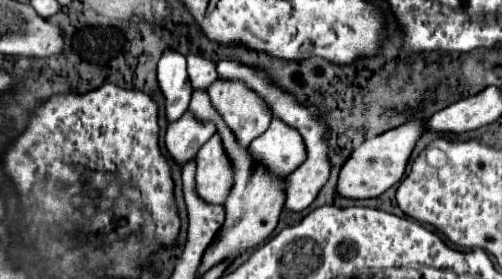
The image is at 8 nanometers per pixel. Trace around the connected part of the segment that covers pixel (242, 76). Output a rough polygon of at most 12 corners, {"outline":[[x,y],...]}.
{"outline":[[218,62],[218,80],[254,88],[272,118],[302,134],[306,160],[286,177],[284,209],[302,212],[330,176],[328,128],[262,70]]}

